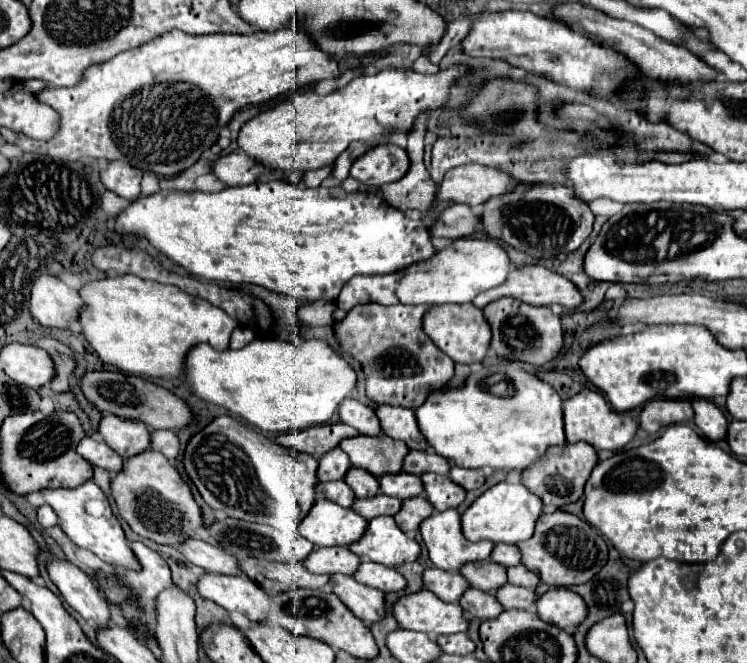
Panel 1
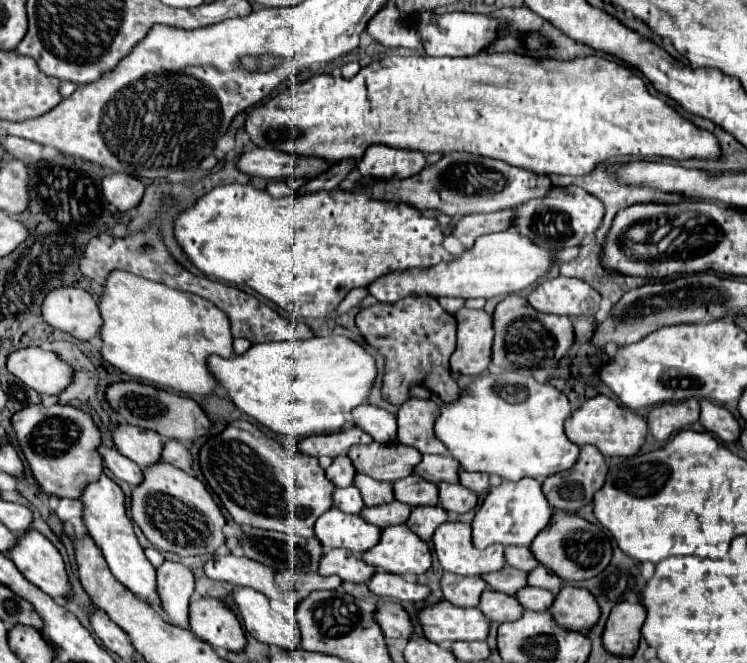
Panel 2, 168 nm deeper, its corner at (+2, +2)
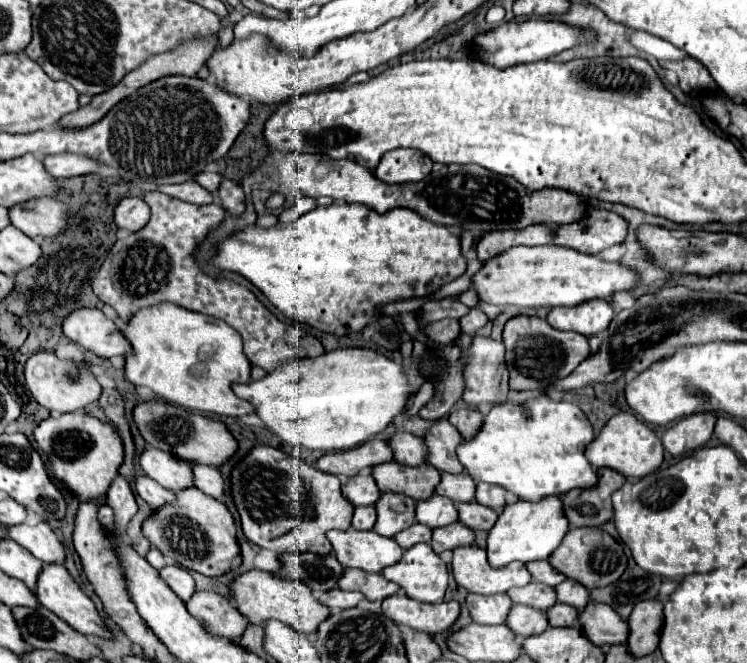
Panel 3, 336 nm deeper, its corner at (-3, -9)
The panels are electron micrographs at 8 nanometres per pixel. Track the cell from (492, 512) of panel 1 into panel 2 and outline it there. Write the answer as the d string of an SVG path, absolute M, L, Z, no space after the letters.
M533 477L521 481L503 481L499 487L491 487L483 505L475 513L471 523L473 527L473 545L485 549L487 545L529 545L535 535L549 523L551 507L541 493L541 483Z

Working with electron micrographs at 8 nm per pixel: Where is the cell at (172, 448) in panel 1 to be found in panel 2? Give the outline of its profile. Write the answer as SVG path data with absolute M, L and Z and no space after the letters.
M167 439L165 445L163 445L161 461L171 463L171 465L175 465L179 469L191 469L191 455L189 455L189 449L187 449L187 445L183 441Z

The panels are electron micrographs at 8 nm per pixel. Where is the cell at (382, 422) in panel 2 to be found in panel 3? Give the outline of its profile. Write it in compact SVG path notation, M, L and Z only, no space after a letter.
M396 432L392 438L392 450L394 450L394 460L404 466L418 466L426 464L426 444L424 438L418 438L414 434L406 432Z

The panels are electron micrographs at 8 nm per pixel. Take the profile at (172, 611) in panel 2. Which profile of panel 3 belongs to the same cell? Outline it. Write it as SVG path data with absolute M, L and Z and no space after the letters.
M168 564L168 566L164 566L164 568L160 570L160 576L162 576L162 580L164 580L184 602L186 602L186 600L194 594L194 590L196 590L194 578L192 578L190 572L186 572L186 568L182 568L182 566Z

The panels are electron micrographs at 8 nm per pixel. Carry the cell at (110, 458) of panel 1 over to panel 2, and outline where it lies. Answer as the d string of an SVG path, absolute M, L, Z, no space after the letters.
M101 445L97 451L101 453L101 459L103 459L105 467L107 467L115 477L127 481L129 485L141 483L143 473L141 473L141 467L139 467L137 463L133 463L133 461L127 459L127 457L123 457L123 455L121 455L117 449L113 449L113 447L109 449L109 447L103 447L103 445Z

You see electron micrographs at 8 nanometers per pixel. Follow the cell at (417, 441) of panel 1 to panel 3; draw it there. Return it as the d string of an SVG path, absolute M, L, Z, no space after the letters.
M446 418L434 422L434 426L424 436L424 440L428 446L428 462L434 468L450 474L464 472L456 456L456 446L462 442L462 436Z

